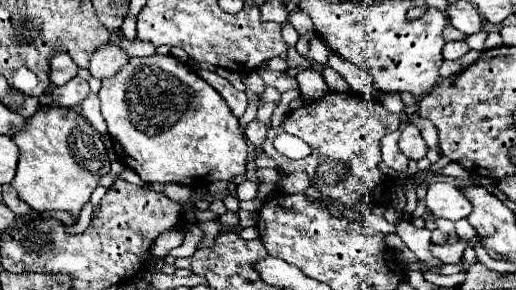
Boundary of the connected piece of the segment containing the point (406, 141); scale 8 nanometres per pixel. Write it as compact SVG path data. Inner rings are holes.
M407 124L405 130L401 132L399 138L399 150L409 158L409 160L421 160L427 154L427 144L419 132L417 126Z

